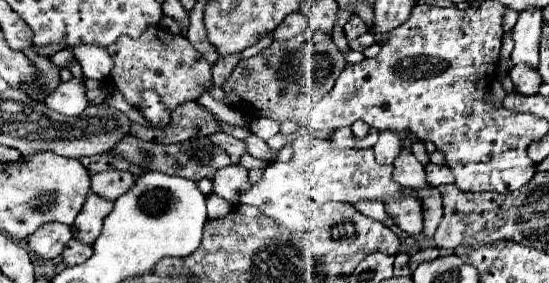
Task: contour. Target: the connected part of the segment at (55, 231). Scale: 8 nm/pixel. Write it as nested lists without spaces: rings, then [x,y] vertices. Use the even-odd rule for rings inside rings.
[[[49,223],[49,225],[43,225],[41,229],[37,229],[37,233],[33,233],[27,239],[27,243],[29,243],[31,251],[37,253],[39,257],[55,259],[57,255],[61,255],[63,247],[69,239],[71,239],[71,227],[69,225]]]

